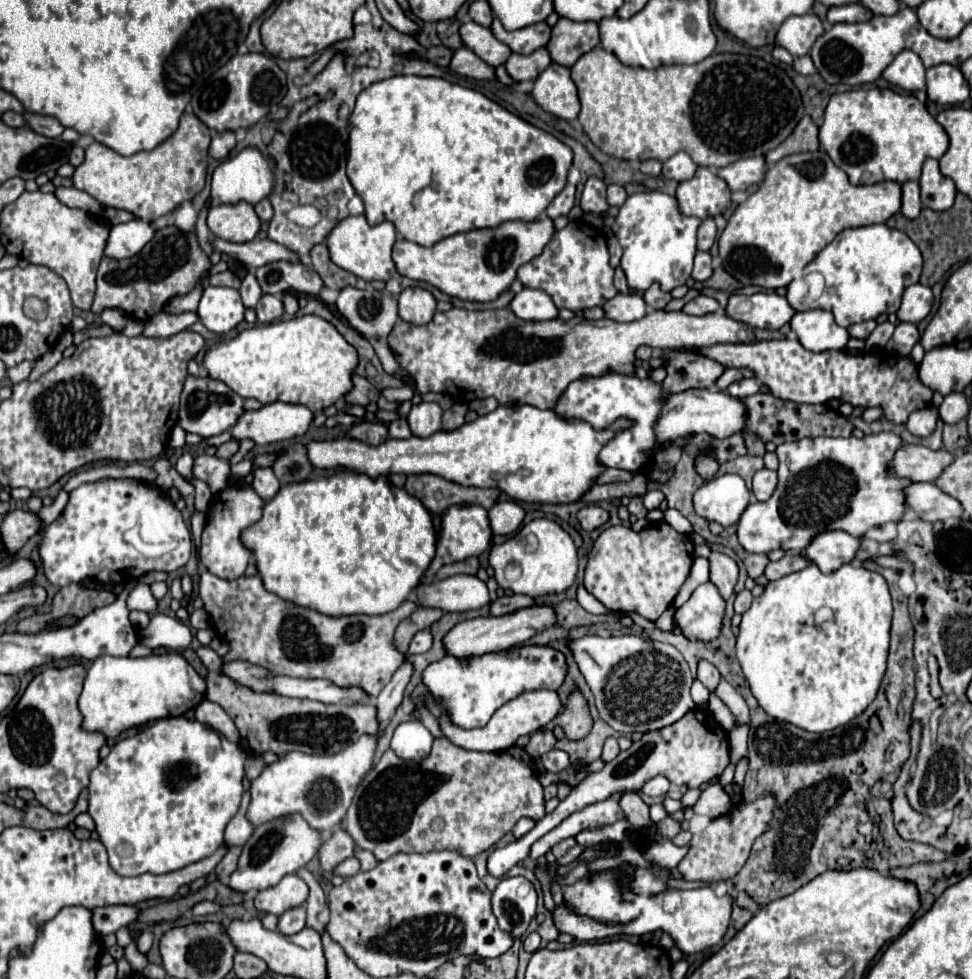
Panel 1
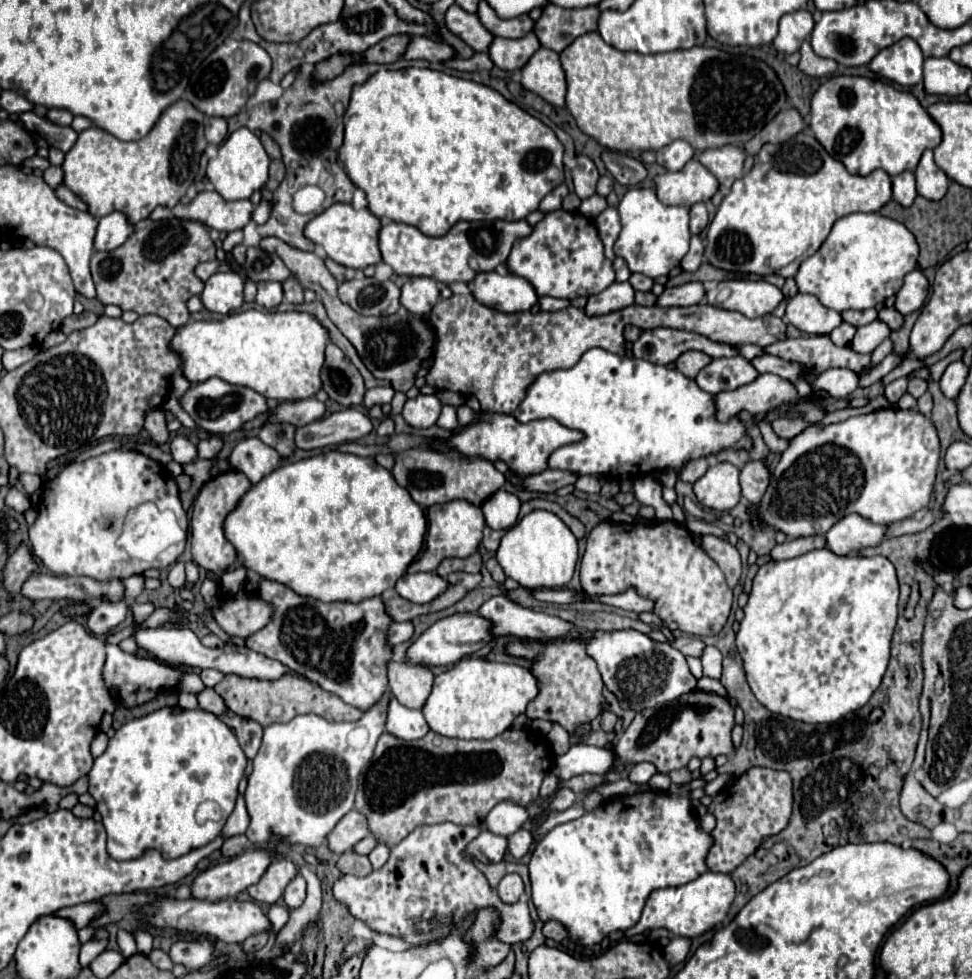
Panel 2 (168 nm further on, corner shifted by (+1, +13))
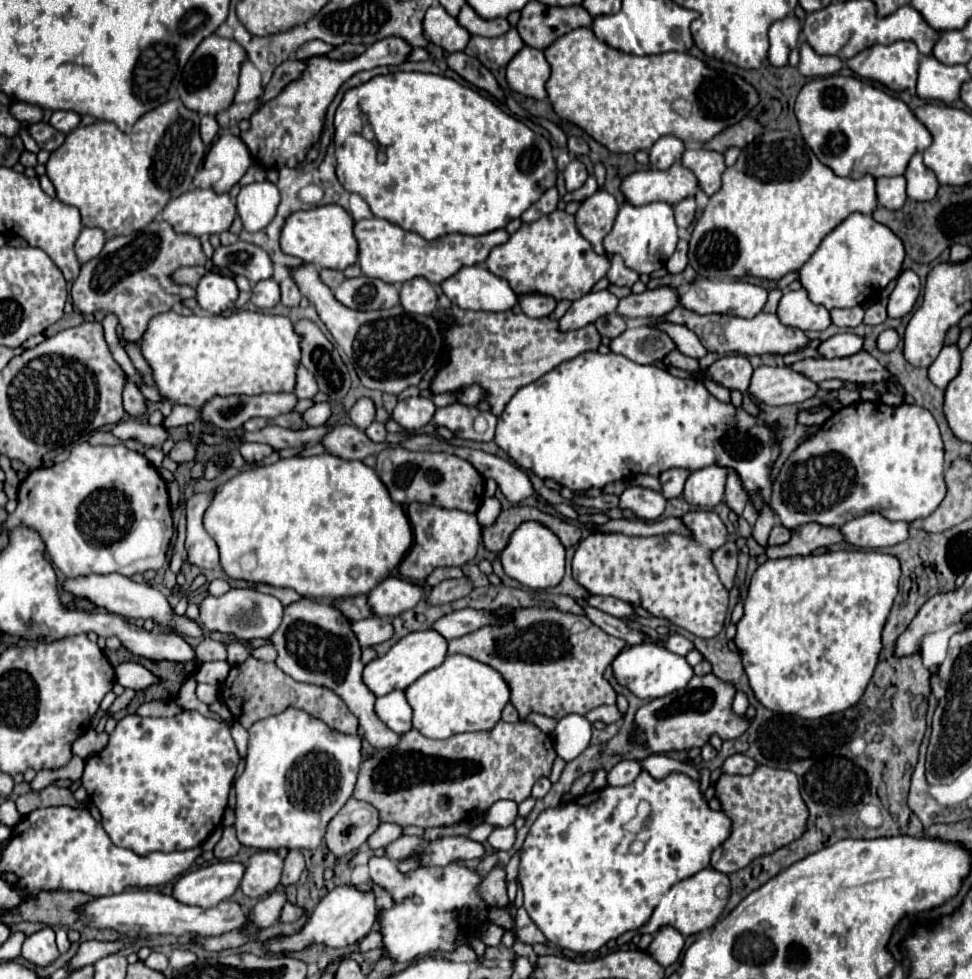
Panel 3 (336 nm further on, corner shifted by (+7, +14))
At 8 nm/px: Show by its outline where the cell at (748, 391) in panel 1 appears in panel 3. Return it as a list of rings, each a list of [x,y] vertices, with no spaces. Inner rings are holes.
[[[731,354],[731,356],[719,358],[717,362],[713,362],[705,370],[687,372],[687,370],[679,370],[679,368],[669,368],[669,372],[677,378],[693,378],[699,382],[703,382],[703,378],[709,378],[727,390],[745,392],[749,388],[751,376],[753,376],[753,366],[749,364],[749,360],[745,356]]]

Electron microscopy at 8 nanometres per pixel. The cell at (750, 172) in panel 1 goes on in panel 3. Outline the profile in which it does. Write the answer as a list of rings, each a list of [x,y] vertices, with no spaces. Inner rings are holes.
[[[695,148],[685,150],[681,162],[697,176],[699,186],[707,196],[715,194],[721,188],[721,174],[727,168],[723,154],[707,148]]]

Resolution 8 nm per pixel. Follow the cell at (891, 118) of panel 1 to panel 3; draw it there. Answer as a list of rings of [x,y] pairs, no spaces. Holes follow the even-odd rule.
[[[833,74],[807,82],[797,96],[795,116],[805,142],[837,176],[899,176],[911,156],[923,152],[933,140],[925,124],[917,120],[903,100],[853,76]]]

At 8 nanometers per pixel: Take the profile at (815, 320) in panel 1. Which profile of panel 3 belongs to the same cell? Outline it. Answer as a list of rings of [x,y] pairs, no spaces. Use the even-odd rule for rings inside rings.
[[[803,288],[783,294],[777,308],[777,316],[781,324],[799,330],[825,330],[831,326],[829,310],[813,304]]]

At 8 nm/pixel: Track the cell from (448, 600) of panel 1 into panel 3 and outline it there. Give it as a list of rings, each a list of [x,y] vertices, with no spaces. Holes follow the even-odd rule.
[[[389,576],[369,592],[369,606],[375,616],[389,618],[415,608],[423,596],[423,586],[407,582],[399,576]]]

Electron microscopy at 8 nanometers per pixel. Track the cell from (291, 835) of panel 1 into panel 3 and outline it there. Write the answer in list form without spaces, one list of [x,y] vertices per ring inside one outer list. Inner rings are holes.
[[[223,860],[183,874],[173,886],[173,896],[183,904],[213,908],[233,896],[245,874],[245,864]]]

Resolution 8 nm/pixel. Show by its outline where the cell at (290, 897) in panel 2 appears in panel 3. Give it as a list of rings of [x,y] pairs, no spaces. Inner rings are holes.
[[[291,850],[289,856],[285,858],[285,868],[283,868],[283,878],[281,878],[281,886],[287,888],[291,884],[297,884],[301,872],[305,868],[305,860],[303,854],[299,850]]]

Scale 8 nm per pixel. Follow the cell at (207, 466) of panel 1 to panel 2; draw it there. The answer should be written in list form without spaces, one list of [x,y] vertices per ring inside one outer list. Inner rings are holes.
[[[175,435],[169,441],[169,447],[171,447],[171,455],[177,463],[189,463],[189,461],[197,459],[197,447],[183,435]]]

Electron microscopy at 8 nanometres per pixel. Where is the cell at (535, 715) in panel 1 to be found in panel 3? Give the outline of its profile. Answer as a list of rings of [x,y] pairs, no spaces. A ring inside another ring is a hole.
[[[455,654],[447,656],[441,666],[415,680],[405,690],[405,696],[413,708],[413,728],[427,738],[449,738],[461,732],[491,730],[509,704],[509,684],[491,666]]]

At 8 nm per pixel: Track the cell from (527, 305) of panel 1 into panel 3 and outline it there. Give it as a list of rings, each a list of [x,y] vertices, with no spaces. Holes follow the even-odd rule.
[[[481,264],[465,266],[441,284],[443,292],[463,310],[505,312],[511,310],[519,298],[509,290],[505,278],[497,278]]]

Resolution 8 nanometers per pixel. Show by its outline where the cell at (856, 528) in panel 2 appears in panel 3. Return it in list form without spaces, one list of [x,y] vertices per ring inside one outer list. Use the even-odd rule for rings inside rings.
[[[877,512],[853,518],[839,528],[845,542],[855,548],[885,548],[907,538],[907,522],[891,522]]]

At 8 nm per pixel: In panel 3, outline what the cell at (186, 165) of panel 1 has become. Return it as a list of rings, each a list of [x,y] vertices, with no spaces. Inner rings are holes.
[[[169,100],[143,114],[129,136],[123,134],[113,122],[77,126],[67,134],[63,146],[51,154],[47,162],[47,176],[57,190],[57,198],[79,208],[85,226],[99,226],[111,238],[141,230],[165,208],[169,200],[185,194],[193,184],[193,176],[205,156],[205,150],[207,146],[199,136],[199,114],[185,108],[181,100]]]

